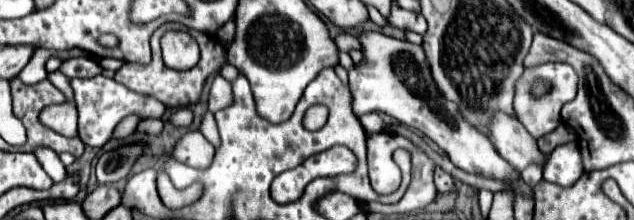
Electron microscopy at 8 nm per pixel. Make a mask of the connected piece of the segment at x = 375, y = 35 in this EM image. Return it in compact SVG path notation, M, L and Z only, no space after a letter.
M364 31L360 35L360 45L364 59L348 69L350 91L354 99L354 113L360 117L370 111L382 111L402 125L424 133L430 141L434 141L450 161L466 171L482 177L492 175L494 179L518 179L518 171L514 171L492 147L490 139L480 133L474 125L470 125L460 109L456 109L454 101L448 101L436 81L432 81L432 71L426 63L426 53L422 45L414 45L408 39L394 39L382 35L380 31Z

